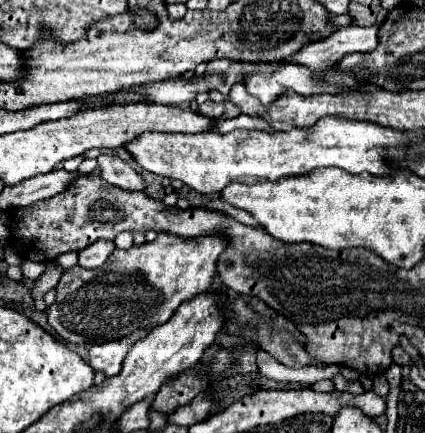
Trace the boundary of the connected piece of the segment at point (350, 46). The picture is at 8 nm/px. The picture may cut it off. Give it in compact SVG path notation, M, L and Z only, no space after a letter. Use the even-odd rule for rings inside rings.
M346 26L324 40L308 44L308 48L302 48L296 56L288 56L282 64L292 64L292 60L296 60L296 64L308 64L308 68L324 68L324 64L336 64L350 52L372 52L378 44L376 34L378 26Z

